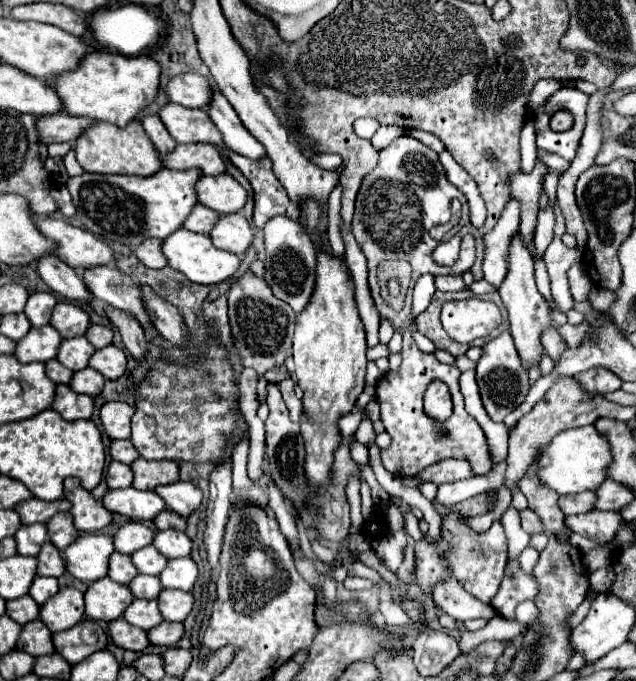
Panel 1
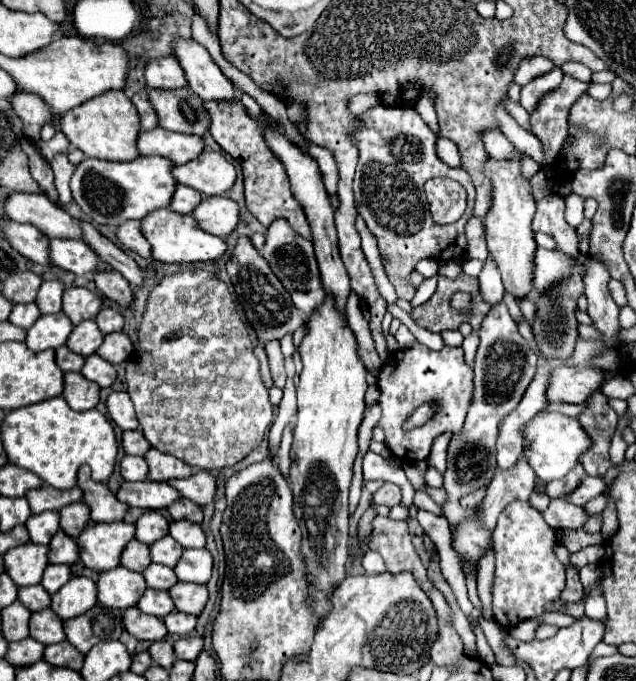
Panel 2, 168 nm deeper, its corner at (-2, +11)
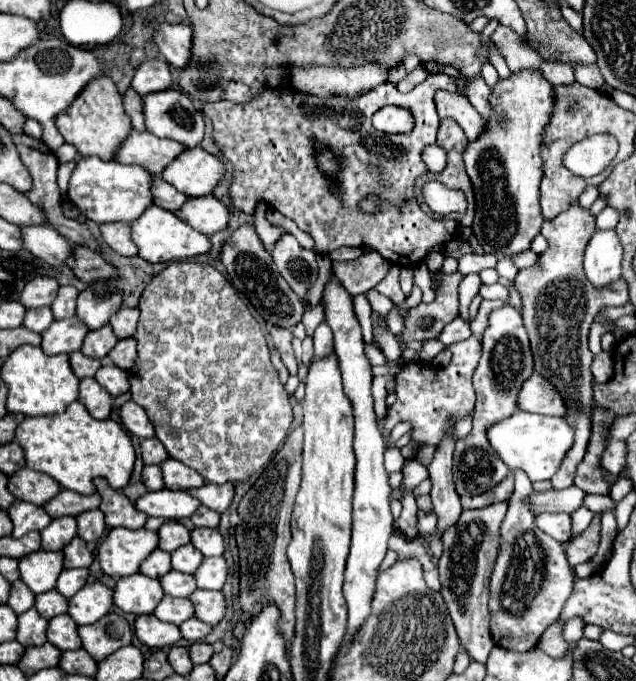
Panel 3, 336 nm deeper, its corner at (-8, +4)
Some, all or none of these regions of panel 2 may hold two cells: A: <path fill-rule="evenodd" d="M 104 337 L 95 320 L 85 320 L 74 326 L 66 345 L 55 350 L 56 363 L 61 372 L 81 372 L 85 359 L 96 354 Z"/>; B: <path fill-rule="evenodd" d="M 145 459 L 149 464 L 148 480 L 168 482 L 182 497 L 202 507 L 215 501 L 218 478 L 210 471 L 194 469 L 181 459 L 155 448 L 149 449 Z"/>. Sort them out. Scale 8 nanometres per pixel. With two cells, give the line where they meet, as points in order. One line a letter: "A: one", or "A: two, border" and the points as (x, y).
A: two, border (65, 346), (76, 352), (86, 357)
B: two, border (195, 470), (186, 477), (170, 478), (167, 481)

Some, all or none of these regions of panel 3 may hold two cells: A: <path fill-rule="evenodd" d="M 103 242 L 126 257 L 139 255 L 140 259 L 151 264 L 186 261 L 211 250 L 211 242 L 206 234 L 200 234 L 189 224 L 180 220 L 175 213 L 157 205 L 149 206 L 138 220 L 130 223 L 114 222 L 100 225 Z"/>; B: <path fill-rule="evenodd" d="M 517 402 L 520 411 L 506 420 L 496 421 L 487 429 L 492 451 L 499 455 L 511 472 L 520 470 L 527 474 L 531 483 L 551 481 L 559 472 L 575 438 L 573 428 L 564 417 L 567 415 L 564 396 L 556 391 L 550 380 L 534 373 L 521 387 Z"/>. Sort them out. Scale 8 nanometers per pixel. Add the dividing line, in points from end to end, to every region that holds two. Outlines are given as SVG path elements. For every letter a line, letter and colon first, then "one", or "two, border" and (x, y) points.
A: two, border (130, 223), (131, 239), (138, 249), (138, 254)
B: two, border (520, 411), (542, 414), (563, 417)

